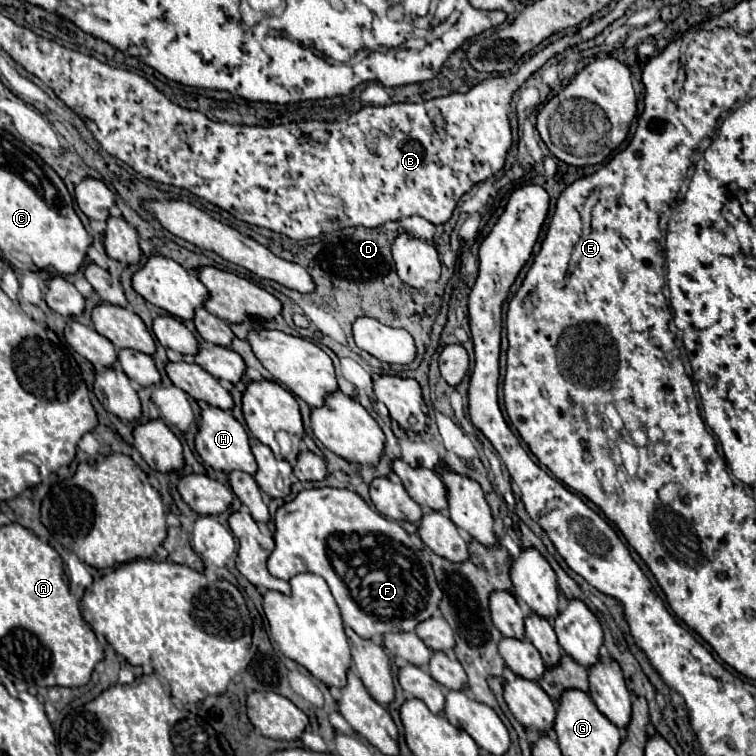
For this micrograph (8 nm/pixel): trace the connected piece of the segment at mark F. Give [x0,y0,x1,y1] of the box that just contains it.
[268,487,442,639]

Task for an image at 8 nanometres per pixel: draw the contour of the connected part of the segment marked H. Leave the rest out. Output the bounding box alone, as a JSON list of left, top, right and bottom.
[196,405,258,475]

